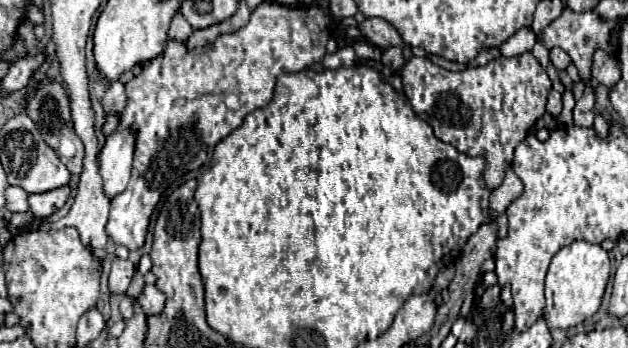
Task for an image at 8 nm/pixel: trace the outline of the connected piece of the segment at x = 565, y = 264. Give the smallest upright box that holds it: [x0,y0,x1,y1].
[545,242,611,328]

